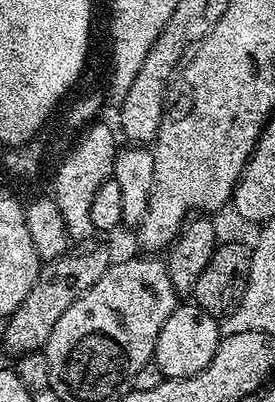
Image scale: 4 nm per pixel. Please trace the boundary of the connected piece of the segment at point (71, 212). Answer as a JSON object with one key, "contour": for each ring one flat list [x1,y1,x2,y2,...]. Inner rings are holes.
{"contour":[[90,123,76,134,77,142,66,151,65,158,58,163,57,170,53,173,51,196,59,207,59,215,63,217,67,235,73,243,85,243,90,240,89,236,94,236,91,199,95,197,95,191,112,178,115,159,119,152,119,137,114,126,112,129,109,125,97,124]]}

